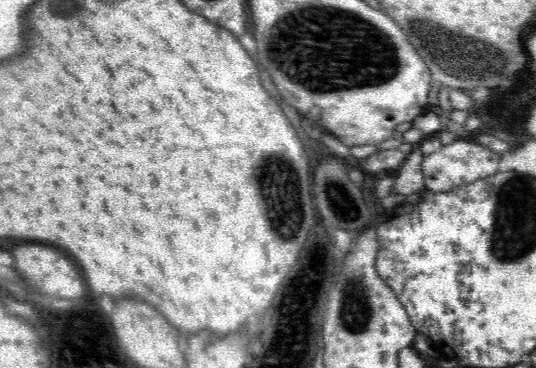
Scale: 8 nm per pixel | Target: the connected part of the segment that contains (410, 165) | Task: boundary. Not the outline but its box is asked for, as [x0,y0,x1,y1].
[391,146,429,195]

